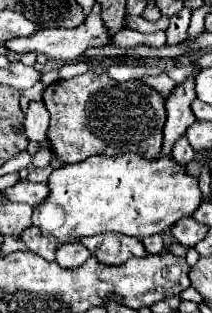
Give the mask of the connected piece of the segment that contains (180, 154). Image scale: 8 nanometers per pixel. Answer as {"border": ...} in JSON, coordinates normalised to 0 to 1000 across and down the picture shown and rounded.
{"border":[[[858,435],[849,454],[821,460],[821,473],[811,473],[811,498],[821,498],[821,511],[830,511],[840,524],[877,524],[887,511],[915,505],[906,466],[887,466],[887,441],[877,441],[877,435]]]}

